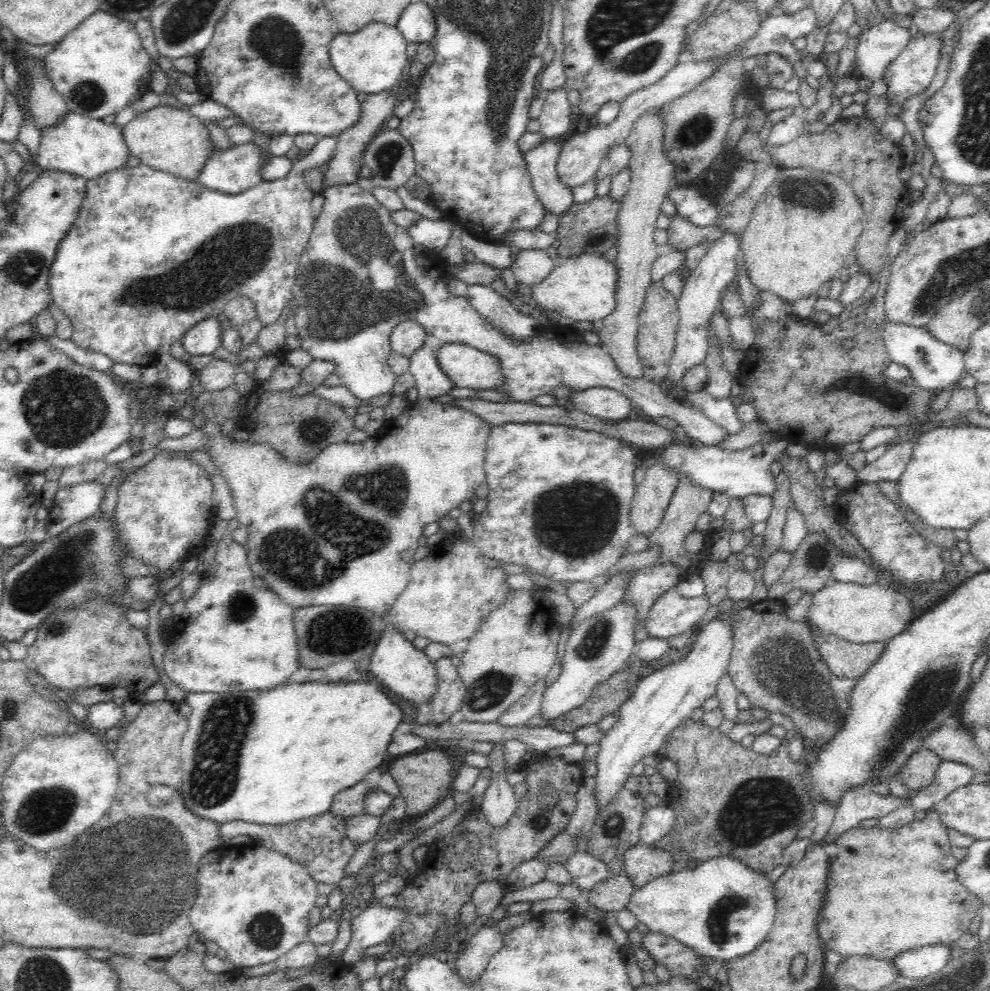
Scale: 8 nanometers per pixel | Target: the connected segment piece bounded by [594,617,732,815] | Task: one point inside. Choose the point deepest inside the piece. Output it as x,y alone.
661,701

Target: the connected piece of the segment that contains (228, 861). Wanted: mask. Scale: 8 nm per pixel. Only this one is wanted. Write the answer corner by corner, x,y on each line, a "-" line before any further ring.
228,844
220,849
215,862
200,864
196,874
196,898
190,906
188,921
192,932
205,941
215,942
227,952
227,959
235,967
253,968
282,960
284,955
306,939
308,916
319,896
317,882
310,873
286,855
255,844

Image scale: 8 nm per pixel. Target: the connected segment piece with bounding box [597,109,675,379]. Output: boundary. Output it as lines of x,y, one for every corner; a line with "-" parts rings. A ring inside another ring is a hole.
652,109
635,122
632,132
624,142
630,149
630,158
627,162
627,167
630,169
630,184
616,220
619,231
615,246
618,251
615,261
618,274
617,291
614,292
614,310
597,323
600,338
598,343
614,359
620,375
630,379
646,378
637,350
639,312
642,310
646,290
652,282
653,263
659,257
653,238
657,229
656,220
662,214
662,203
675,177
674,167
662,151
662,132
664,121
658,115
658,109

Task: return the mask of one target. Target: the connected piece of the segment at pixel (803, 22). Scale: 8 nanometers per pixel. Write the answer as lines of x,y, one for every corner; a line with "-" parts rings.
808,6
790,15
780,12
773,14
761,22
758,32
741,46
741,56
745,59
763,52
775,52
786,56
788,42
804,37
818,26
815,12

